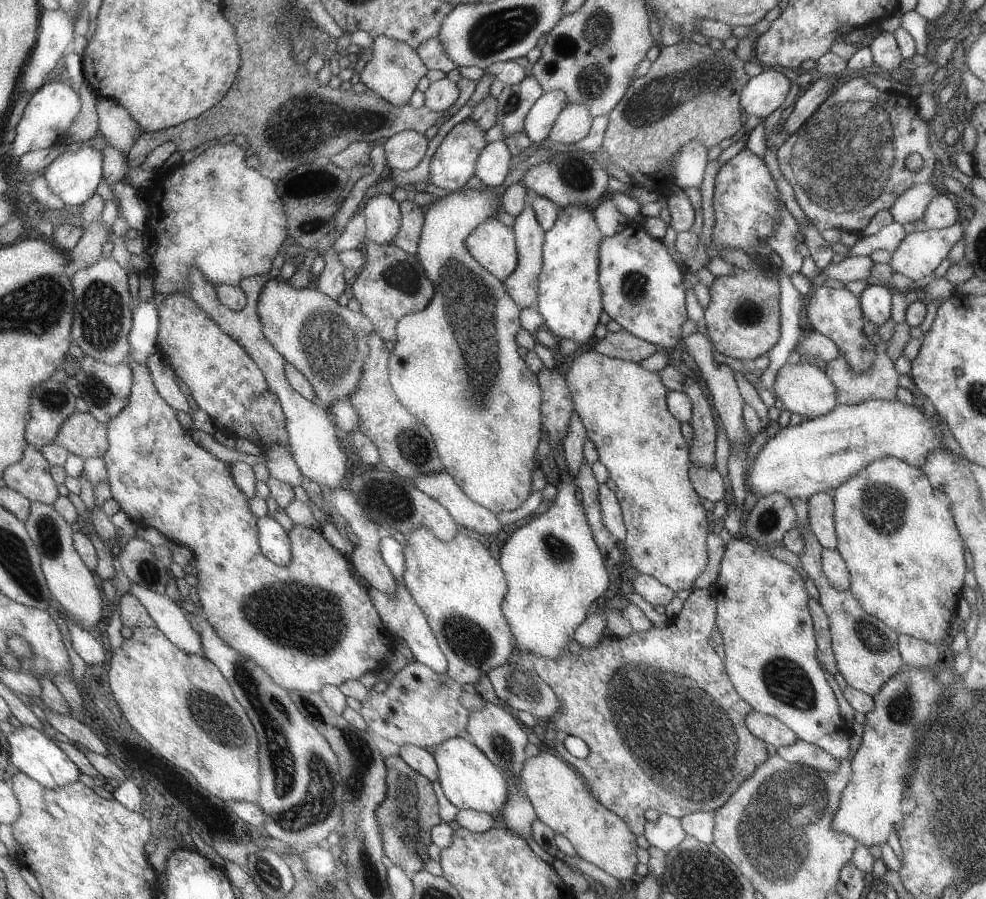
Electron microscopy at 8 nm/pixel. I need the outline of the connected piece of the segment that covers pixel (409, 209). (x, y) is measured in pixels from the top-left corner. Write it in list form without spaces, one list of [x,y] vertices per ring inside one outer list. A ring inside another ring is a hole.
[[[411,198],[401,203],[402,206],[402,225],[393,238],[392,244],[402,248],[410,255],[415,255],[417,250],[418,238],[424,221],[424,214],[421,207],[413,204]]]

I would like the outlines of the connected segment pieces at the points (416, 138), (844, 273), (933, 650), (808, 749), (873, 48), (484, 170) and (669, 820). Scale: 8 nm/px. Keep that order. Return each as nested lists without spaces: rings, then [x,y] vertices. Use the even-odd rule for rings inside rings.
[[[404,130],[384,142],[385,157],[389,168],[409,170],[419,164],[428,140],[423,133]]]
[[[855,255],[844,257],[835,263],[830,262],[823,267],[817,275],[816,282],[825,282],[825,279],[833,279],[848,283],[849,281],[865,279],[870,275],[869,269],[874,262],[868,255]]]
[[[899,635],[899,651],[903,664],[912,667],[924,667],[940,662],[944,655],[944,651],[939,646],[909,635]]]
[[[799,738],[793,744],[776,747],[776,754],[790,763],[807,765],[828,773],[837,771],[840,766],[840,760],[836,757]]]
[[[879,31],[869,44],[873,62],[881,69],[898,70],[905,66],[896,37],[891,31]]]
[[[503,140],[487,143],[474,162],[474,175],[487,187],[501,185],[507,174],[511,156]]]
[[[665,813],[660,814],[655,821],[644,820],[641,833],[649,846],[655,846],[665,853],[677,846],[686,835],[680,820]]]

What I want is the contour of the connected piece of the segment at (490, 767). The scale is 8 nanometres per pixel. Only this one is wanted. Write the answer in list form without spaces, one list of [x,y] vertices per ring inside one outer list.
[[[453,737],[436,747],[432,753],[438,768],[437,781],[447,800],[455,808],[471,809],[497,815],[508,796],[508,786],[500,769],[478,749],[461,737]]]

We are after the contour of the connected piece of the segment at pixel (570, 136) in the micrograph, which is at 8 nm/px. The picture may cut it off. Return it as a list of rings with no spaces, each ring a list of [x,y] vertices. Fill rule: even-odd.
[[[567,103],[556,116],[547,138],[561,144],[573,144],[587,136],[592,116],[585,105]]]

